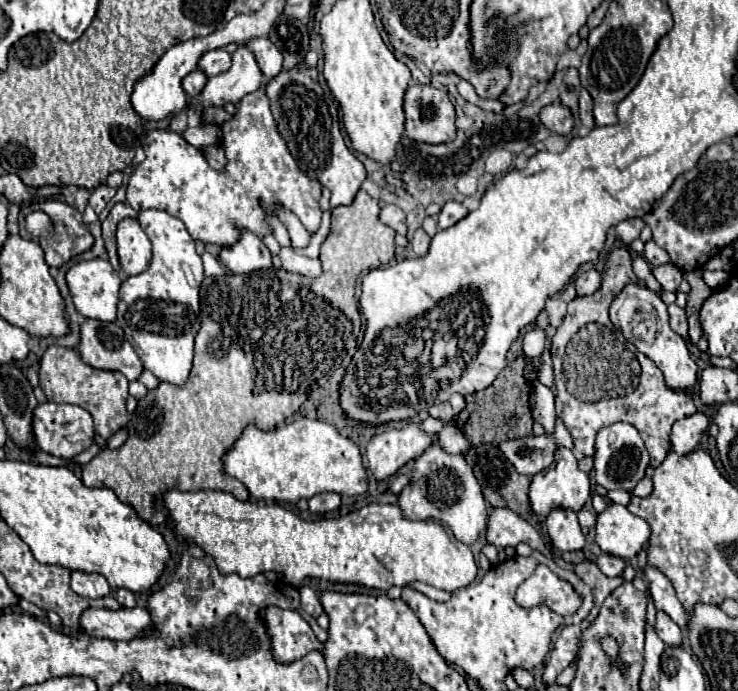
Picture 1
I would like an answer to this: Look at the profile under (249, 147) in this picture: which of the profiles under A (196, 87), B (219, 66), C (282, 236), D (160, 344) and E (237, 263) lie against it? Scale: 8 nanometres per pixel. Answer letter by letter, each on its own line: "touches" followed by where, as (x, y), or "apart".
A: apart
B: apart
C: touches (269, 222)
D: touches (174, 216)
E: touches (240, 238)

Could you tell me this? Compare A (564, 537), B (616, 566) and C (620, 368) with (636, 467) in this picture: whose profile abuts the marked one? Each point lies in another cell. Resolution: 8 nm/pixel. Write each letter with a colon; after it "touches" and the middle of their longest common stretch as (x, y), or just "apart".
A: apart
B: apart
C: touches (632, 426)

